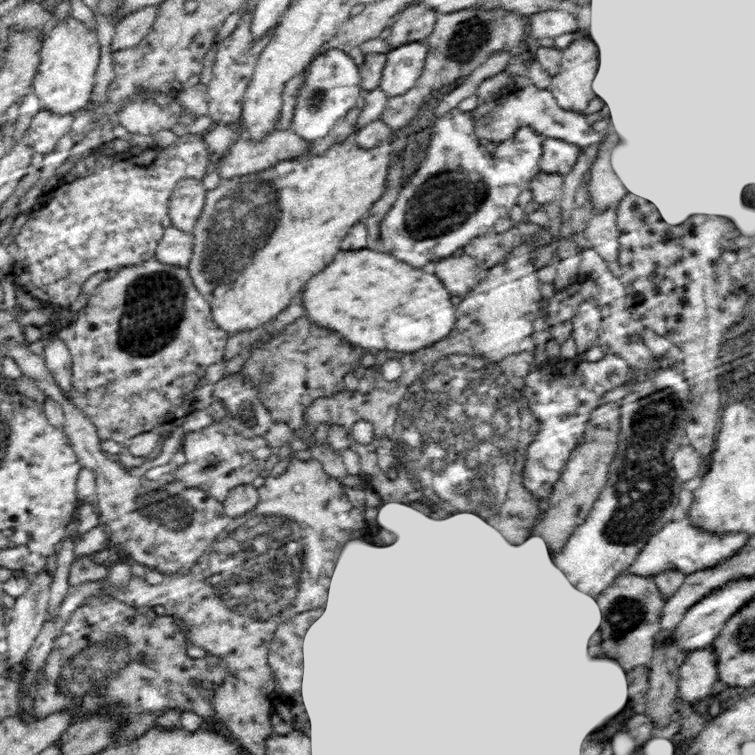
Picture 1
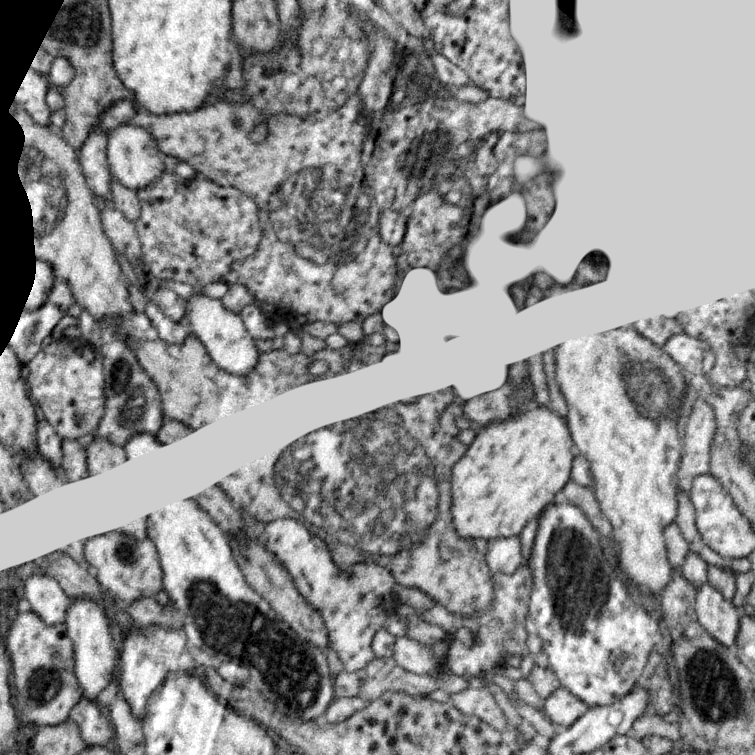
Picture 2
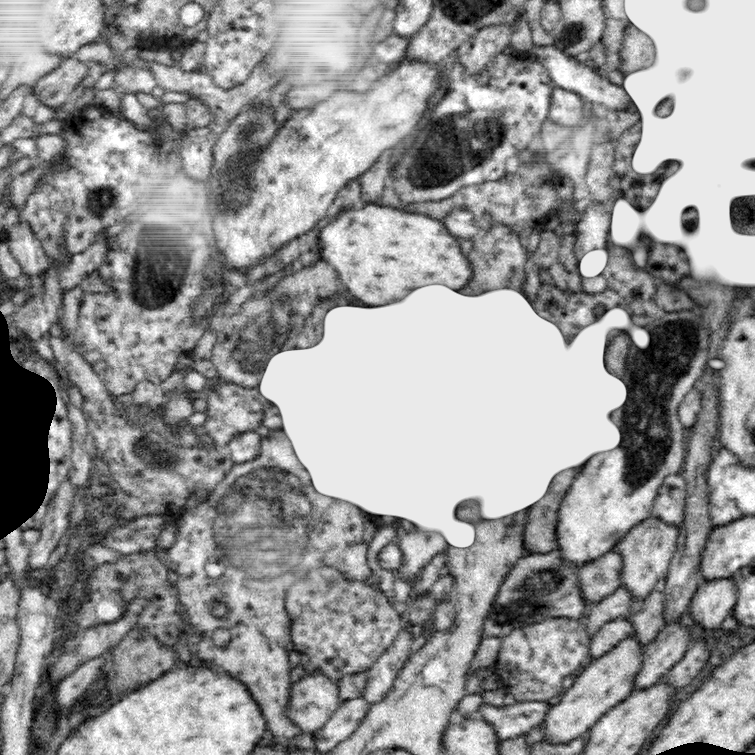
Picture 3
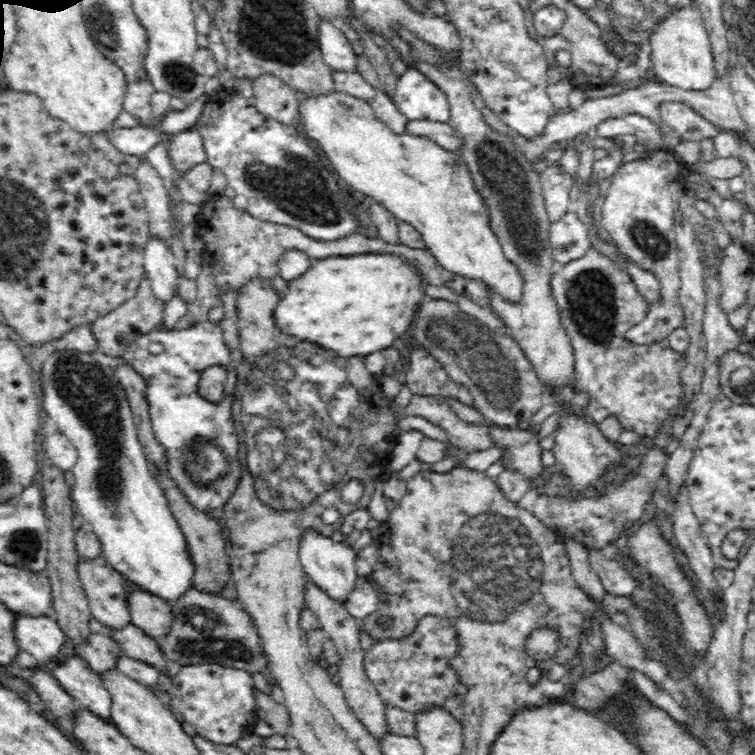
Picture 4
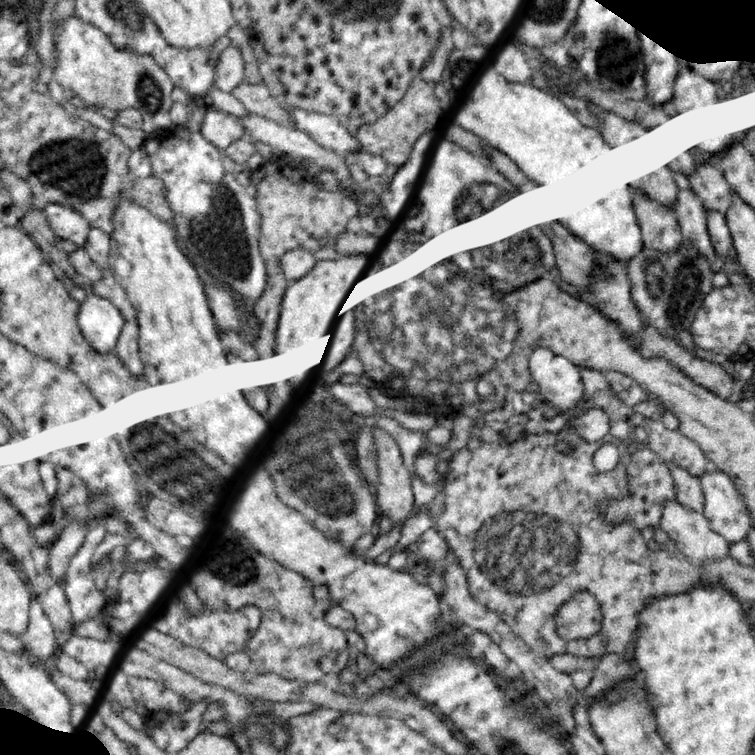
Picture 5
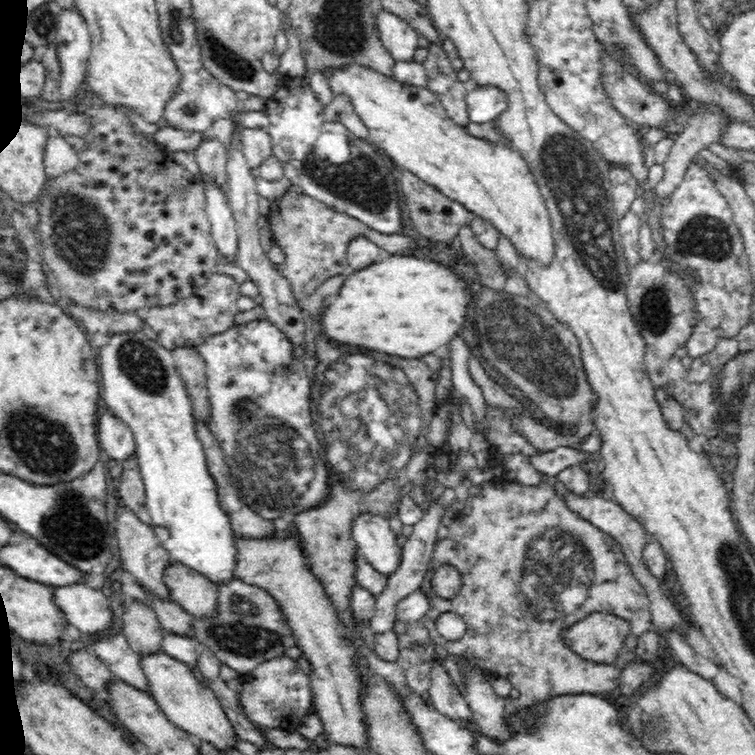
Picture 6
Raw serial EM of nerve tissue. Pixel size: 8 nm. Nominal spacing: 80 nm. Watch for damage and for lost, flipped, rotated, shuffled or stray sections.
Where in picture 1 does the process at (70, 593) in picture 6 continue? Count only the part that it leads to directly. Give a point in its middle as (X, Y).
(698, 675)

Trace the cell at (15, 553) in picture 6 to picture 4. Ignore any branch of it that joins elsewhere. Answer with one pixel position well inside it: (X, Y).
(25, 593)

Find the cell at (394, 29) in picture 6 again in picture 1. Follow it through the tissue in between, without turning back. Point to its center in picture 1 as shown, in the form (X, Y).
(403, 67)

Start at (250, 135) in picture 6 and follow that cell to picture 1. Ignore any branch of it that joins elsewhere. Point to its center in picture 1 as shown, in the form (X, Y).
(557, 157)

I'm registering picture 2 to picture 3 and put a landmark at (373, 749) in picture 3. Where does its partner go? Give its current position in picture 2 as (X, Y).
(66, 199)

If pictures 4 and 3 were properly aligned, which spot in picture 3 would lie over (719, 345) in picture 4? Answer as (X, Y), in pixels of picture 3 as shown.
(37, 303)

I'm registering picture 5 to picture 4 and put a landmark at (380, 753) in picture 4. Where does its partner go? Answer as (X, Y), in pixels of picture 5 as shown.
(733, 488)

